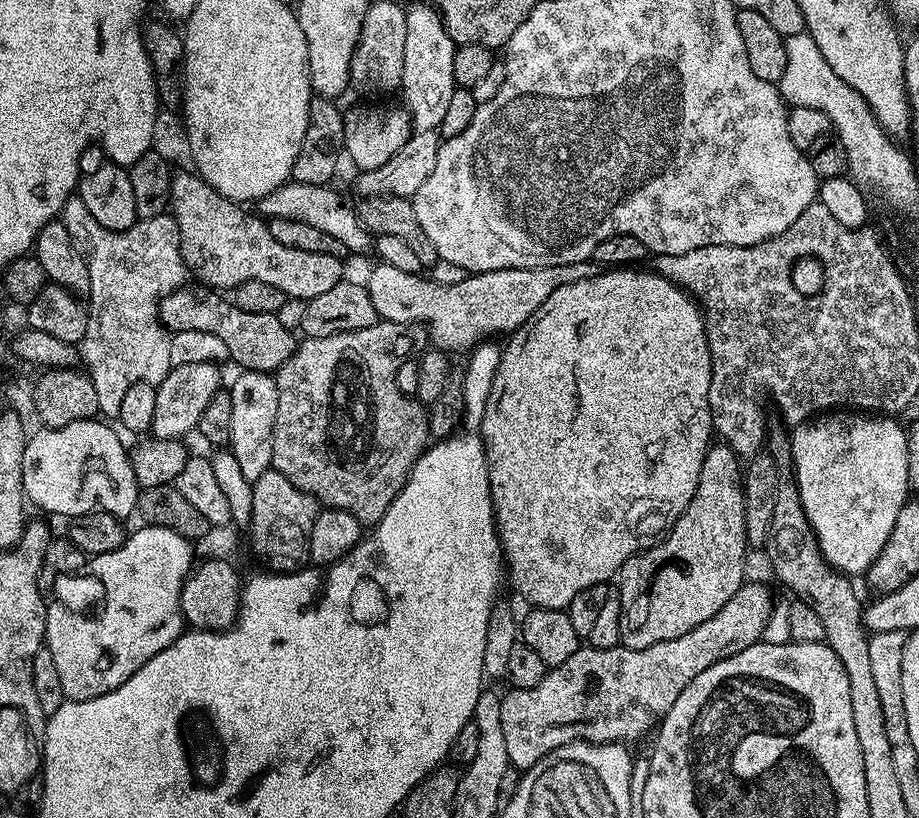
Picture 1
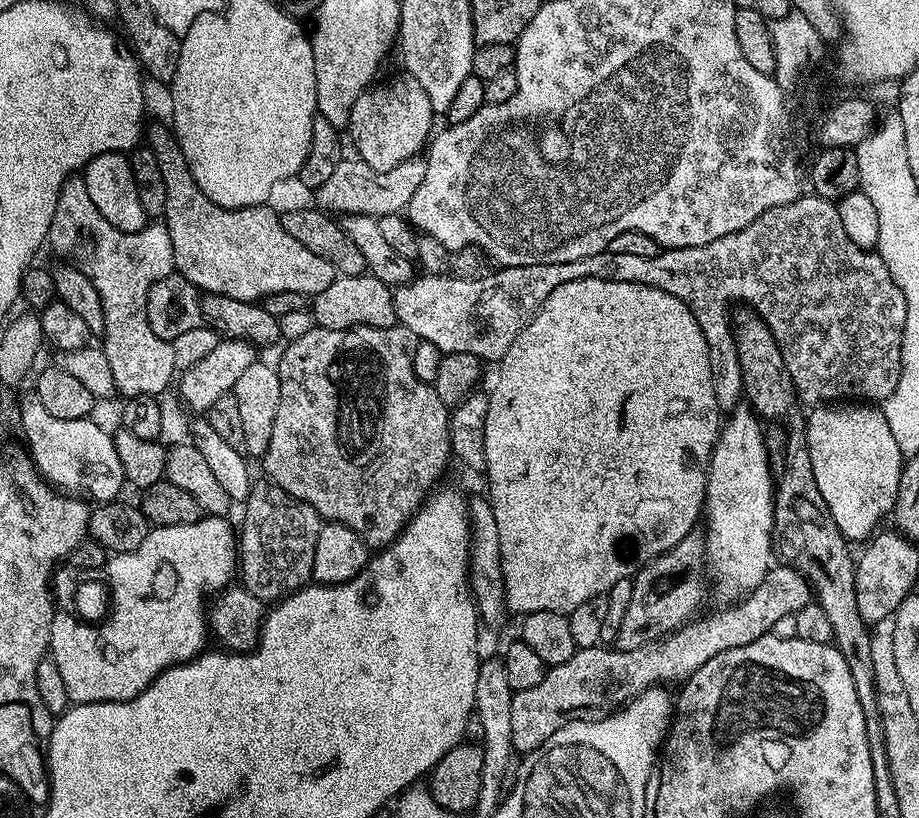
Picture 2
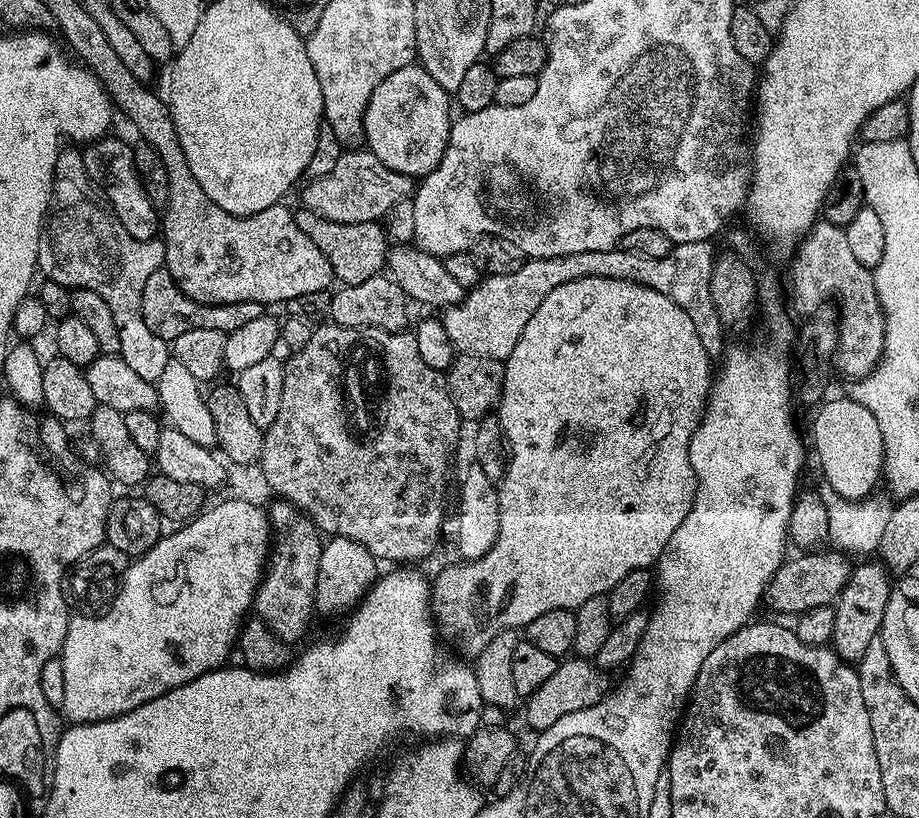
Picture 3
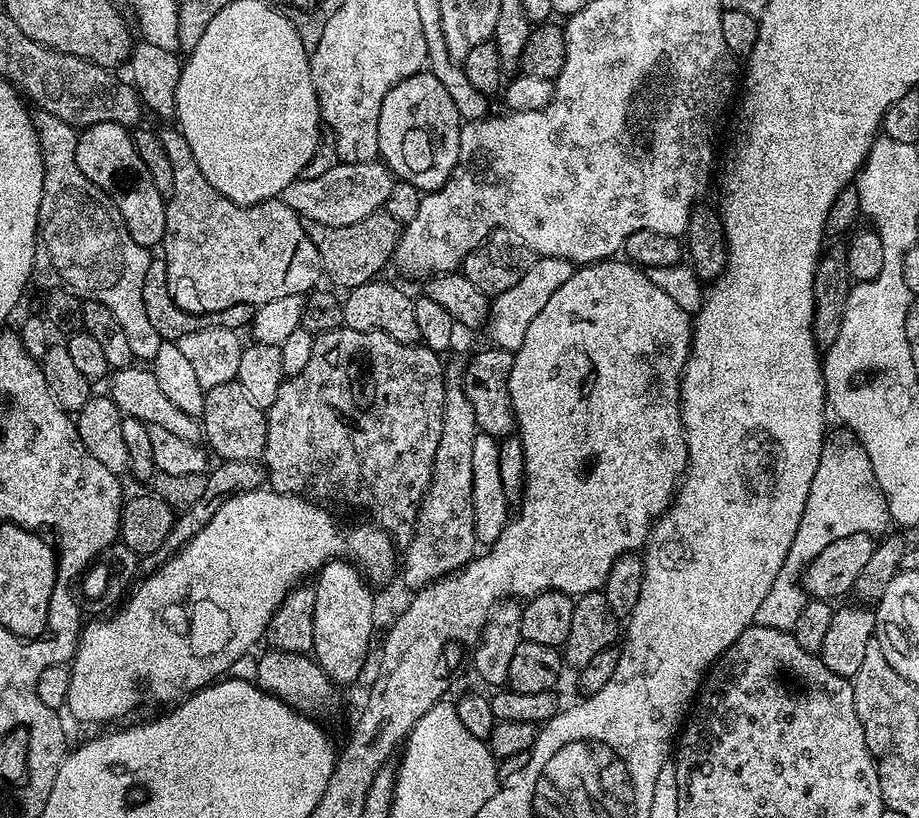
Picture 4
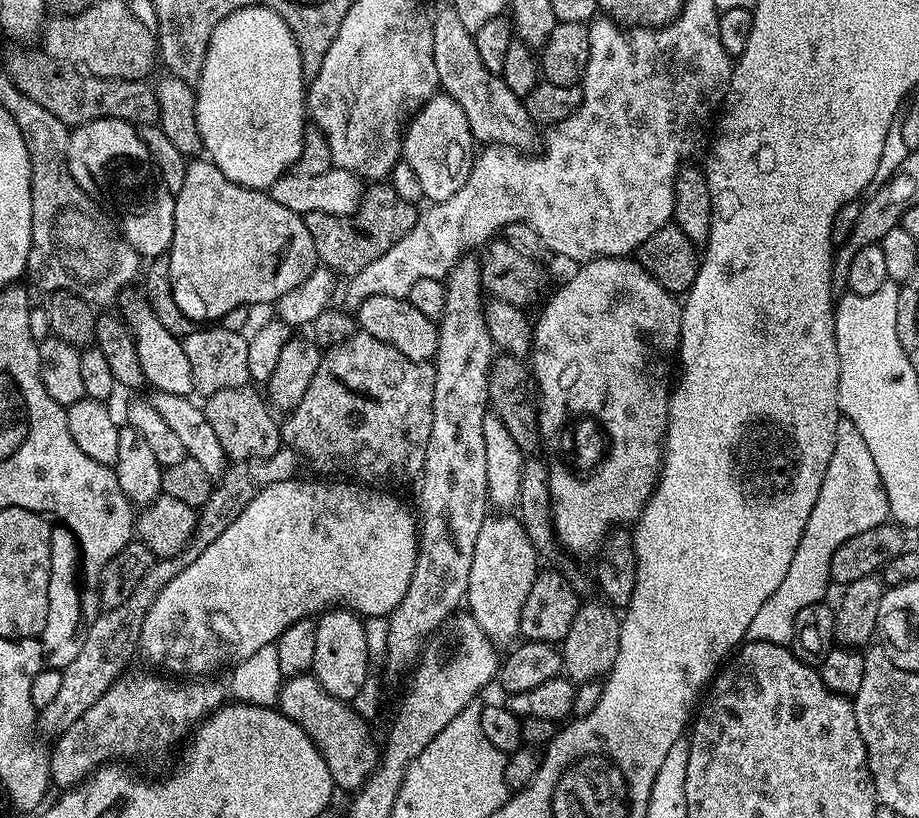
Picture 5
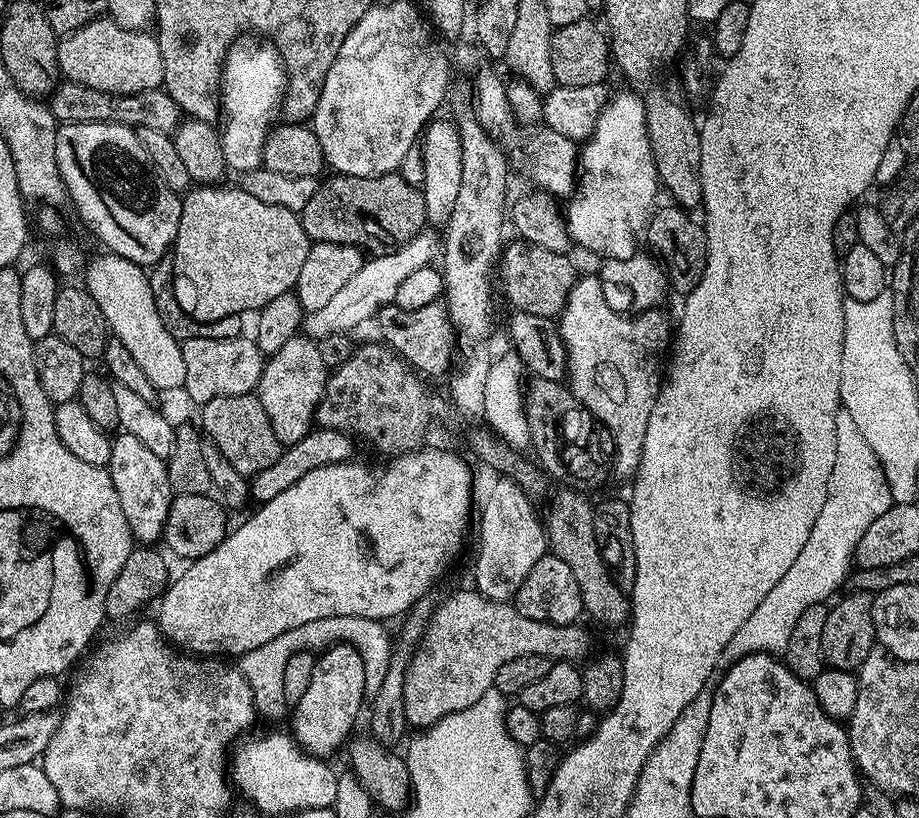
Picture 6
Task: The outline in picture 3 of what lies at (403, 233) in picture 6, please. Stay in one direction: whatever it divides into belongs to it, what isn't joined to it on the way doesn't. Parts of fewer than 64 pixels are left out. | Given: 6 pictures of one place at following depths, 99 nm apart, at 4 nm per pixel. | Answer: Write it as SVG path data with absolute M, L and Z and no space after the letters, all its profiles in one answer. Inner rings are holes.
M303 206L297 207L294 215L298 222L298 230L302 230L302 234L306 234L306 238L310 238L314 246L318 246L318 250L322 250L326 262L330 262L333 277L341 285L366 282L366 278L379 276L385 271L390 241L377 221L353 224L328 221Z

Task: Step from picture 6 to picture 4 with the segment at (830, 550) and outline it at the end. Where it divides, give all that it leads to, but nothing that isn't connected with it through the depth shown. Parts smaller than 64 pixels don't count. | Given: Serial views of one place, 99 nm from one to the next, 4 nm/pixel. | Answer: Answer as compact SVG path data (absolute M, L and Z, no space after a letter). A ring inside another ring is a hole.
M839 431L833 436L831 433L824 441L822 458L814 482L810 482L806 510L802 510L802 522L798 522L798 534L794 534L790 554L786 554L786 562L782 562L782 570L778 570L778 578L774 578L774 586L770 586L766 598L758 605L754 621L758 626L791 632L806 603L802 577L809 562L818 558L830 542L838 542L838 538L859 532L880 534L885 531L884 527L889 527L886 498L882 486L878 486L878 478L874 478L874 466L870 466L866 450L851 432Z

